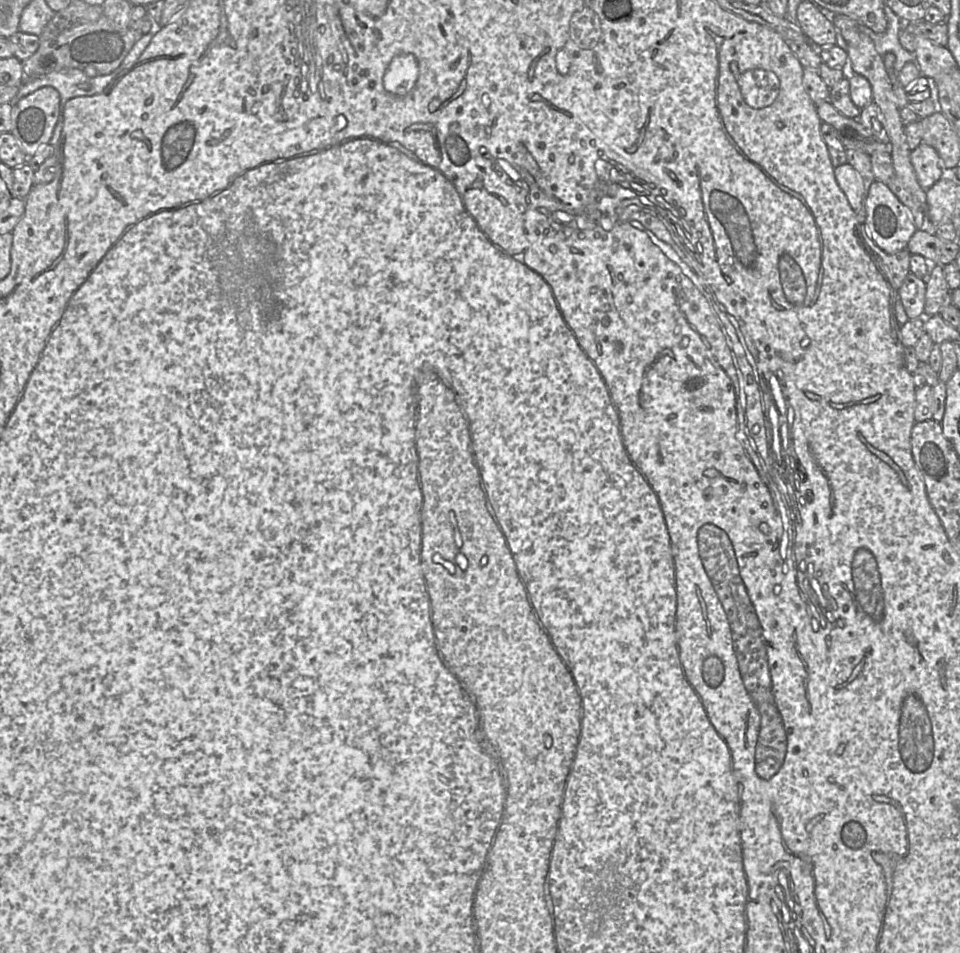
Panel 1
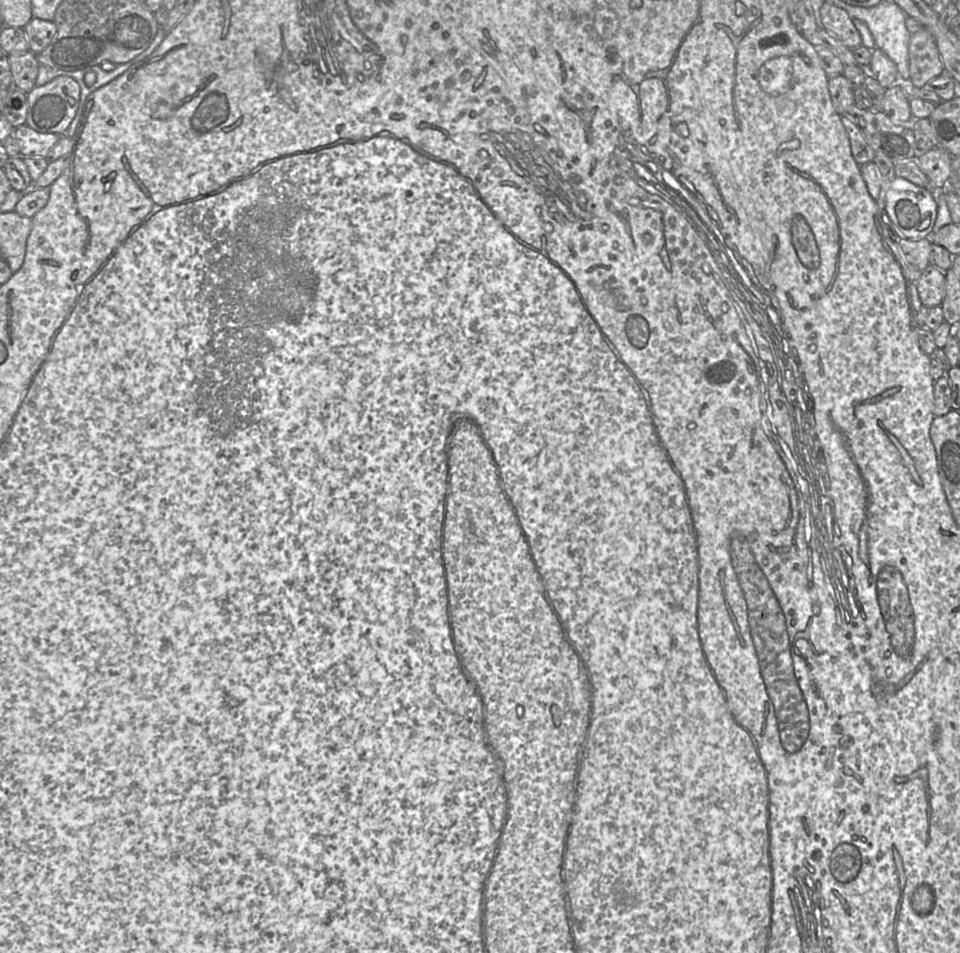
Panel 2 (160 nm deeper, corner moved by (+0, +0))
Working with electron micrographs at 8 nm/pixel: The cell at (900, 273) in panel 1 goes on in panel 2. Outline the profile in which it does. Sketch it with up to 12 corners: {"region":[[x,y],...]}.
{"region":[[878,215],[887,249],[906,281],[912,315],[916,284],[930,265],[928,238],[906,239],[891,219]]}

